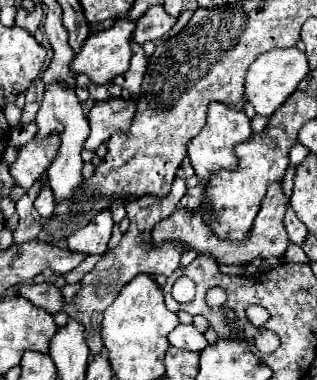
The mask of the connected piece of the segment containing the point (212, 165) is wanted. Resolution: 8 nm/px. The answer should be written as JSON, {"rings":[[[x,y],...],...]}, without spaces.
{"rings":[[[210,103],[208,115],[206,115],[206,125],[202,131],[188,143],[188,157],[192,161],[192,167],[200,179],[208,179],[208,175],[220,171],[220,169],[230,169],[234,171],[238,167],[238,159],[234,155],[234,145],[246,141],[252,135],[250,129],[250,119],[236,109],[230,109],[224,103]]]}

